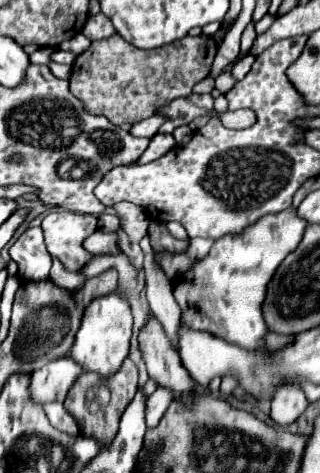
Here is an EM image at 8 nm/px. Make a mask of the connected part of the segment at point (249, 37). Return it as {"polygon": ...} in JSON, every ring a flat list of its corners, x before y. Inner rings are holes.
{"polygon":[[251,21,247,27,245,28,242,37,241,37,241,49,240,49,240,54,238,55,237,58,240,58,242,54,246,54,247,49,250,49,253,45,253,42,257,36,254,28,255,23]]}

